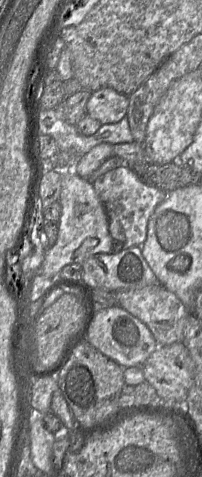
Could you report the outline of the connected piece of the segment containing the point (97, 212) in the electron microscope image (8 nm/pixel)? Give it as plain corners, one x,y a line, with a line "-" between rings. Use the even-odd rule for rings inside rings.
64,170
58,202
62,208
58,222
58,238
56,243
45,252
43,265
37,274
56,278
69,264
82,264
93,255
112,253
114,241
109,232
108,215
92,181
78,176
72,170

